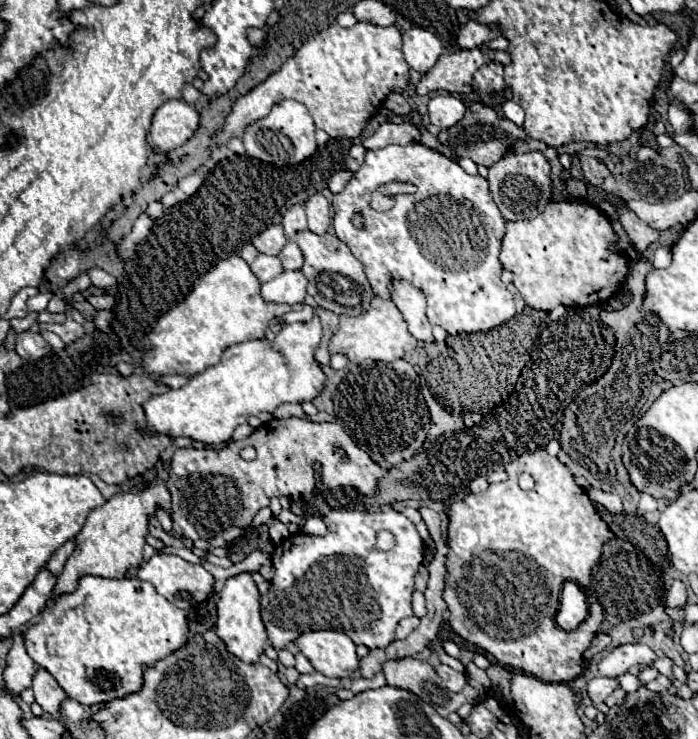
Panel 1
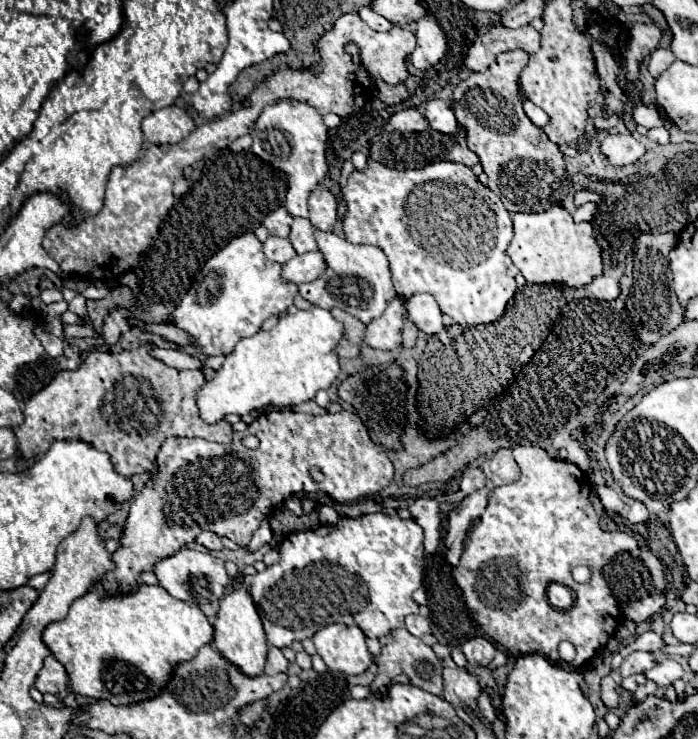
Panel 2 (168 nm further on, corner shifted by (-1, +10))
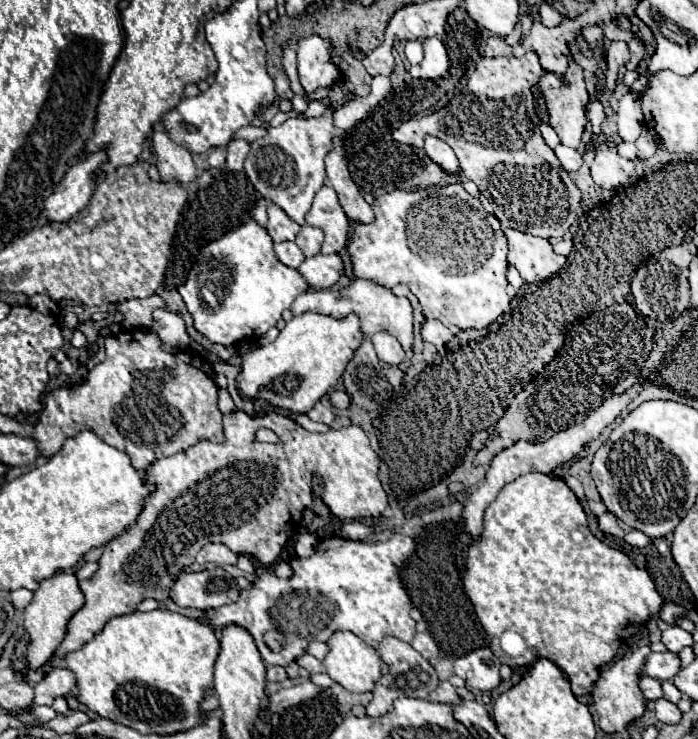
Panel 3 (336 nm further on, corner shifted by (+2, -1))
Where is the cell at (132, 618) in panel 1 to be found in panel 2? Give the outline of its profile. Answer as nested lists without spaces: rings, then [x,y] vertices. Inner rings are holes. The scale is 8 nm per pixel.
[[[96,581],[86,595],[72,603],[66,619],[54,621],[44,629],[42,641],[64,665],[74,693],[92,699],[106,699],[112,705],[128,705],[154,697],[168,683],[174,665],[192,659],[202,645],[212,641],[212,635],[214,629],[198,605],[174,599],[160,585],[140,583],[134,593],[110,595],[104,589],[104,583]]]

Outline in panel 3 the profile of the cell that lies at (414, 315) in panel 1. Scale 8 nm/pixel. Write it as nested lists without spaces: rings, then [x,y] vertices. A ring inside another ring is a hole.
[[[425,320],[425,324],[421,326],[421,336],[425,342],[431,342],[435,346],[443,346],[451,342],[449,328],[445,328],[439,320]]]

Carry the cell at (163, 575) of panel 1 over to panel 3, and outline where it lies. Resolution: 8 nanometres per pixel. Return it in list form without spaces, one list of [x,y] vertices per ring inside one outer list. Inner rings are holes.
[[[223,568],[181,574],[171,588],[171,600],[175,604],[199,610],[233,604],[239,600],[239,594],[241,588],[237,586],[235,578],[229,574],[227,584],[227,572]]]

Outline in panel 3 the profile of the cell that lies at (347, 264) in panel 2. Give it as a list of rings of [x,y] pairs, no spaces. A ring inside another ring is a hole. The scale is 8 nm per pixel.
[[[353,280],[349,282],[347,288],[343,288],[341,292],[335,290],[325,290],[325,292],[305,292],[301,296],[297,296],[297,300],[293,300],[291,308],[293,316],[299,316],[303,312],[321,312],[321,314],[331,314],[331,316],[347,316],[349,312],[355,312],[361,318],[361,330],[365,332],[365,336],[373,336],[375,332],[389,332],[395,338],[399,338],[403,350],[407,354],[411,354],[413,348],[413,308],[409,304],[407,298],[399,298],[395,296],[391,290],[381,288],[369,280]]]

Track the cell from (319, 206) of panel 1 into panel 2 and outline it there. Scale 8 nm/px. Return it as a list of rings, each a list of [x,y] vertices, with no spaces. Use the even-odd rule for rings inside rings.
[[[318,185],[308,199],[308,209],[310,209],[310,223],[320,229],[320,231],[332,231],[334,223],[338,221],[338,205],[334,195],[324,187]]]

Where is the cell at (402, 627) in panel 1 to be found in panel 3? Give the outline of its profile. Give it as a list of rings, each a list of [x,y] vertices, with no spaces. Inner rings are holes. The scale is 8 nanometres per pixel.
[[[417,634],[415,640],[411,642],[411,646],[425,658],[425,660],[433,660],[439,656],[439,648],[437,648],[437,642],[433,640],[431,634]]]

